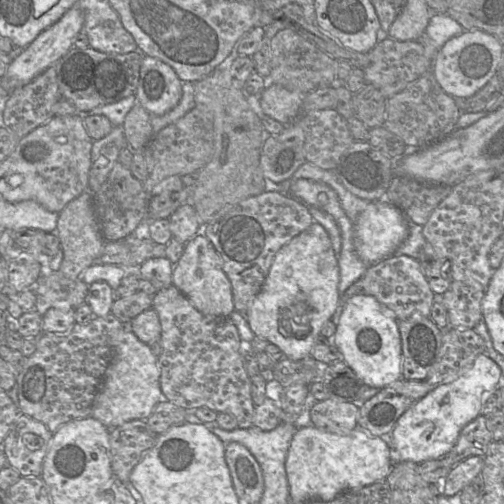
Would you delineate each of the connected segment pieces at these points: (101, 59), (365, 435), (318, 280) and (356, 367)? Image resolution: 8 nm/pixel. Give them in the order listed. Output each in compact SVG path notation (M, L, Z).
M90 46L71 48L56 64L56 79L60 96L74 104L83 117L98 106L117 102L134 95L139 82L144 54L137 51L126 54L104 53Z
M358 424L347 435L326 432L313 425L297 429L285 461L289 497L293 502L331 501L345 492L386 481L391 469L392 453L388 442L372 436Z
M314 221L309 228L278 250L261 291L246 313L246 319L255 336L278 346L284 354L283 357L290 360L301 360L310 356L323 325L332 319L339 305L338 284L339 264L331 240L324 227Z
M358 294L344 304L334 341L343 360L367 386L382 389L402 378L402 351L394 313L370 295Z

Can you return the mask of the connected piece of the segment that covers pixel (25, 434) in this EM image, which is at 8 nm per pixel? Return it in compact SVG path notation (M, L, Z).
M21 413L2 445L8 465L22 477L42 477L43 462L52 436L42 422Z

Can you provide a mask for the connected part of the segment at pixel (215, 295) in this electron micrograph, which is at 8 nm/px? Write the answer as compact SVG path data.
M198 233L185 244L181 258L173 267L172 285L205 316L229 317L235 310L232 286L223 270L222 259L203 233Z

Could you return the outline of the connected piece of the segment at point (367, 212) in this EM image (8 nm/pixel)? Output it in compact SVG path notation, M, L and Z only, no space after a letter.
M372 201L359 214L354 226L354 245L359 258L367 265L375 265L391 256L409 234L408 222L403 212L391 203Z

